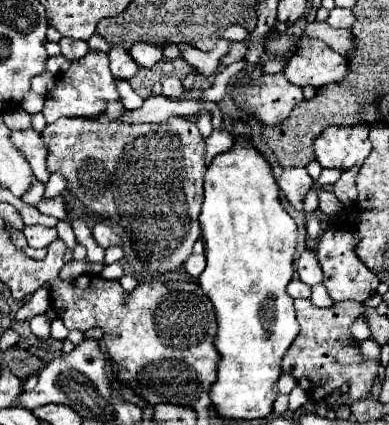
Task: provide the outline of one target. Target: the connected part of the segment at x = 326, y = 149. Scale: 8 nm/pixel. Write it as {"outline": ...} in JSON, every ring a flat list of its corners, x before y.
{"outline":[[368,125,324,129,324,133,314,141,318,163,324,169,340,171,348,171,354,165,362,165,372,151,368,131]]}

